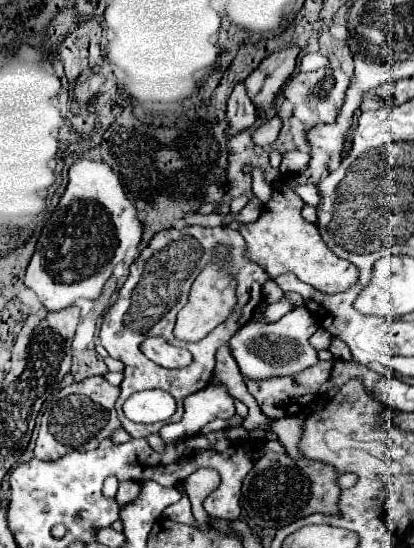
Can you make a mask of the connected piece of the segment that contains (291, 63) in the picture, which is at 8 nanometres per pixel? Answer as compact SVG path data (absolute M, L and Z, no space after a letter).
M297 46L277 50L275 54L265 58L261 66L245 80L247 96L257 106L259 116L265 116L265 112L273 106L277 92L293 74L297 64L297 54L299 54Z

